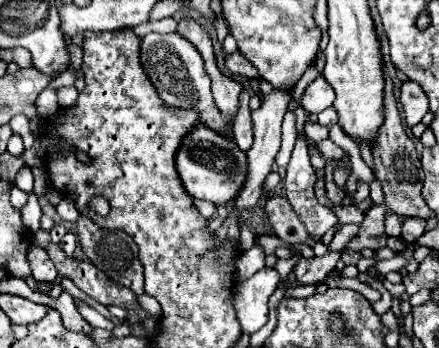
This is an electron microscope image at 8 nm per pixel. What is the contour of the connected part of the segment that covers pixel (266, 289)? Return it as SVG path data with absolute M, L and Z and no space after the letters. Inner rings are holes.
M263 268L249 280L235 284L233 306L243 332L259 330L267 322L267 302L279 284L279 274L273 268Z

